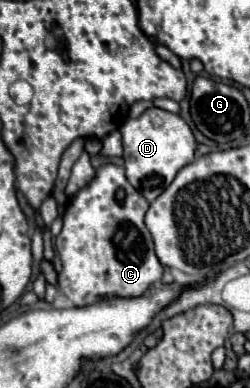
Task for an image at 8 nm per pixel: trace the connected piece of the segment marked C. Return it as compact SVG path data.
M103 164L95 178L81 188L71 200L63 214L63 230L55 238L55 248L59 252L63 270L59 274L59 290L75 304L75 306L91 306L99 300L109 298L137 298L143 296L153 284L157 284L163 276L163 266L155 256L151 234L145 226L145 212L149 202L135 190L125 178L123 166Z

